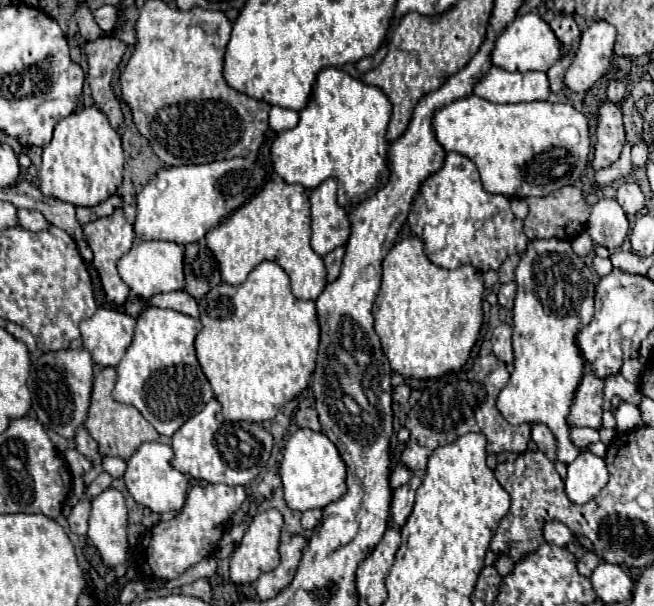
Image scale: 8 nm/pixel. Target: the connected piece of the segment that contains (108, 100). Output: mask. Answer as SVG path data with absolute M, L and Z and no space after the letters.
M100 37L92 43L86 43L82 47L82 51L84 51L86 63L88 63L90 75L86 79L90 83L92 97L102 107L102 111L110 119L112 127L118 129L118 125L122 123L124 117L120 111L120 103L112 93L110 81L112 81L116 67L122 61L126 45L116 37Z

